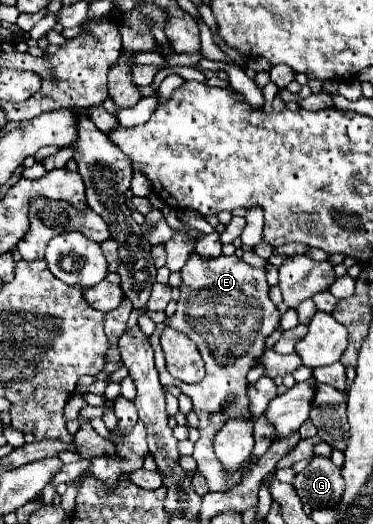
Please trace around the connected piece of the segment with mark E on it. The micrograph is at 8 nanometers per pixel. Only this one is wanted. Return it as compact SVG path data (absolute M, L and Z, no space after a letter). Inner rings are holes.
M192 254L186 262L186 266L180 270L182 286L180 286L180 300L174 316L164 320L166 326L172 326L184 334L190 334L190 340L196 342L204 364L206 364L206 376L200 384L182 384L180 380L172 378L164 366L164 354L160 348L160 334L164 330L154 330L150 336L150 346L154 348L154 360L158 368L160 382L164 388L178 386L184 394L188 394L194 402L194 412L200 418L200 440L194 448L194 458L198 462L198 472L206 476L210 492L228 492L242 480L242 472L254 464L254 456L238 470L238 472L226 472L222 468L222 462L216 458L212 450L212 440L216 432L222 428L226 420L244 418L250 420L250 400L248 400L248 382L246 374L250 368L258 364L258 356L264 352L266 338L278 328L280 312L276 304L268 296L268 282L266 282L266 270L264 268L252 268L246 262L238 260L236 255L226 256L221 254L218 258L200 258L198 254ZM236 396L236 404L222 406L224 398Z

